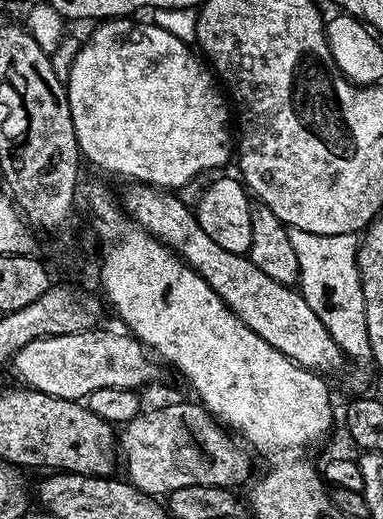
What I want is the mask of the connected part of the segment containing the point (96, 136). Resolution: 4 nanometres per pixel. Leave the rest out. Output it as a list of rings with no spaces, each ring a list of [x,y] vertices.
[[[119,17],[99,22],[90,35],[90,43],[84,44],[70,63],[66,96],[72,109],[78,150],[85,162],[87,159],[110,175],[123,175],[126,181],[149,183],[152,187],[179,189],[189,179],[214,171],[229,159],[231,162],[232,107],[216,82],[215,72],[205,62],[198,63],[193,46],[190,48],[166,27],[136,20]]]

